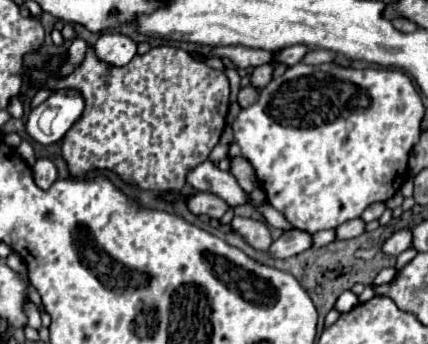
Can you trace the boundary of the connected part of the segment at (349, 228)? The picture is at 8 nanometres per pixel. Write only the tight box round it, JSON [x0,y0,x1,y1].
[337,217,365,239]

